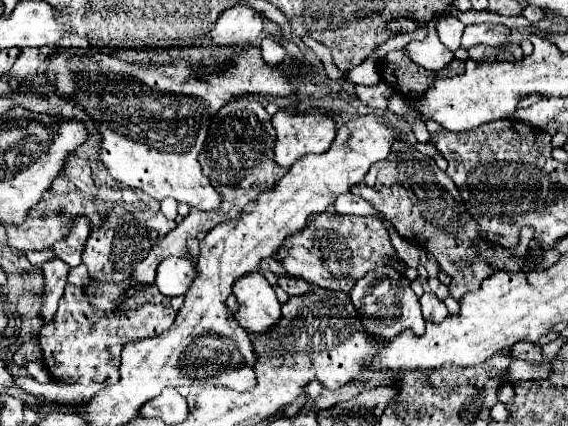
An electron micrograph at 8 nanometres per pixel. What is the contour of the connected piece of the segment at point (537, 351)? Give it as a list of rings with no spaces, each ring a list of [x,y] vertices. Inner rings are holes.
[[[520,341],[512,347],[512,357],[514,359],[524,359],[524,361],[536,361],[542,363],[544,355],[542,355],[542,345],[530,343],[530,341]]]

